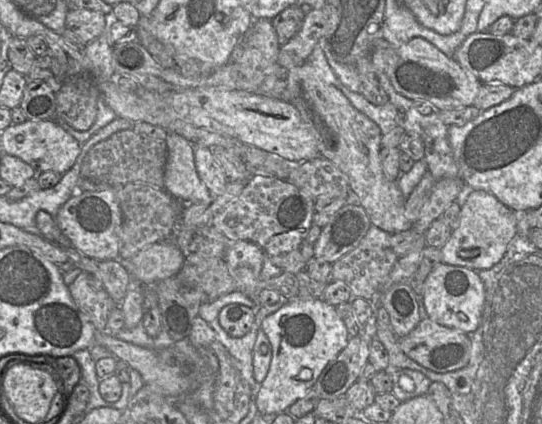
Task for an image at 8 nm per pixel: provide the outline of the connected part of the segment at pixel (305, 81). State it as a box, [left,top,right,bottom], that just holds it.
[285,62,412,235]

